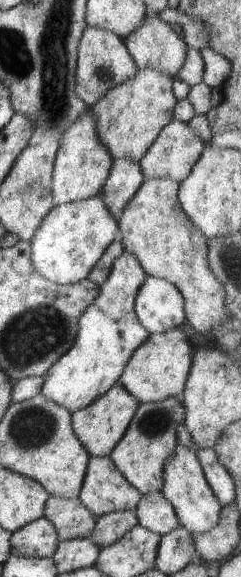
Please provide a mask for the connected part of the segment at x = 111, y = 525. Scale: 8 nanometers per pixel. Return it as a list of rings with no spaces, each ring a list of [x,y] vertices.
[[[114,511],[96,518],[96,526],[89,539],[94,541],[94,545],[104,549],[137,524],[136,511]]]

